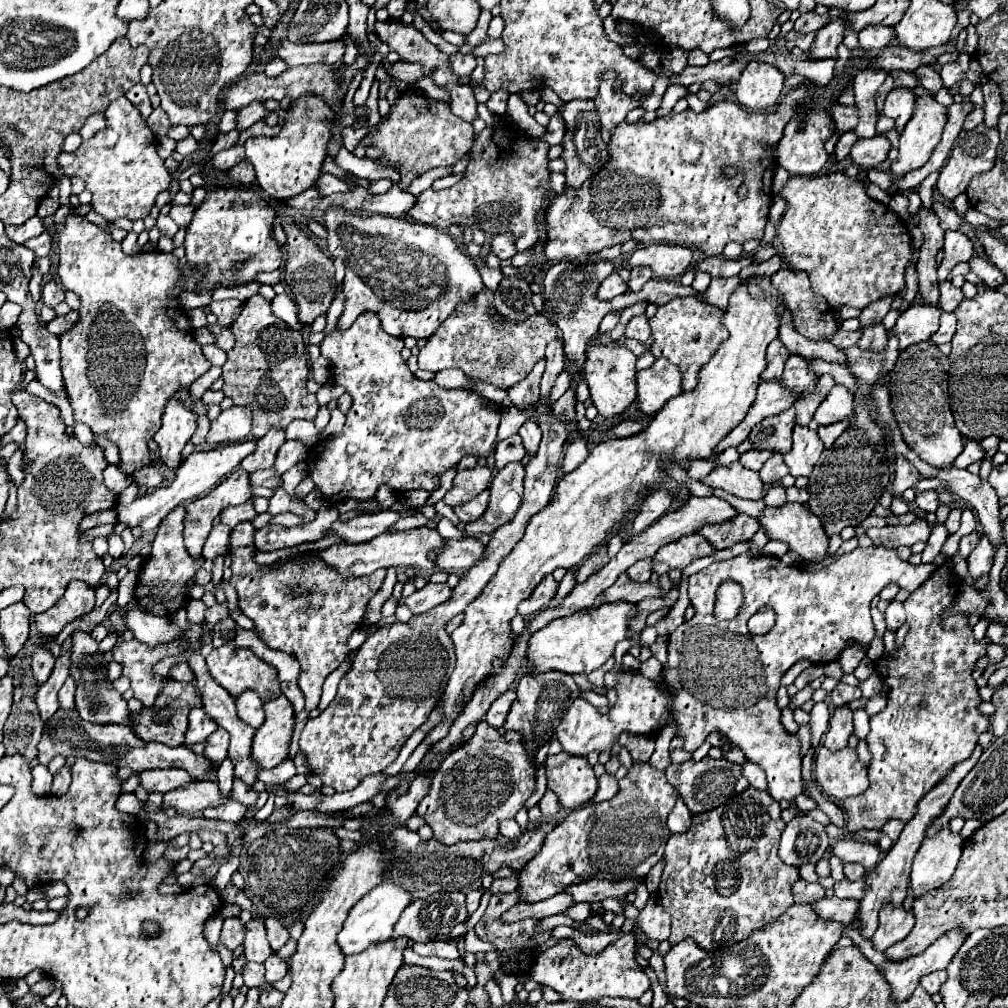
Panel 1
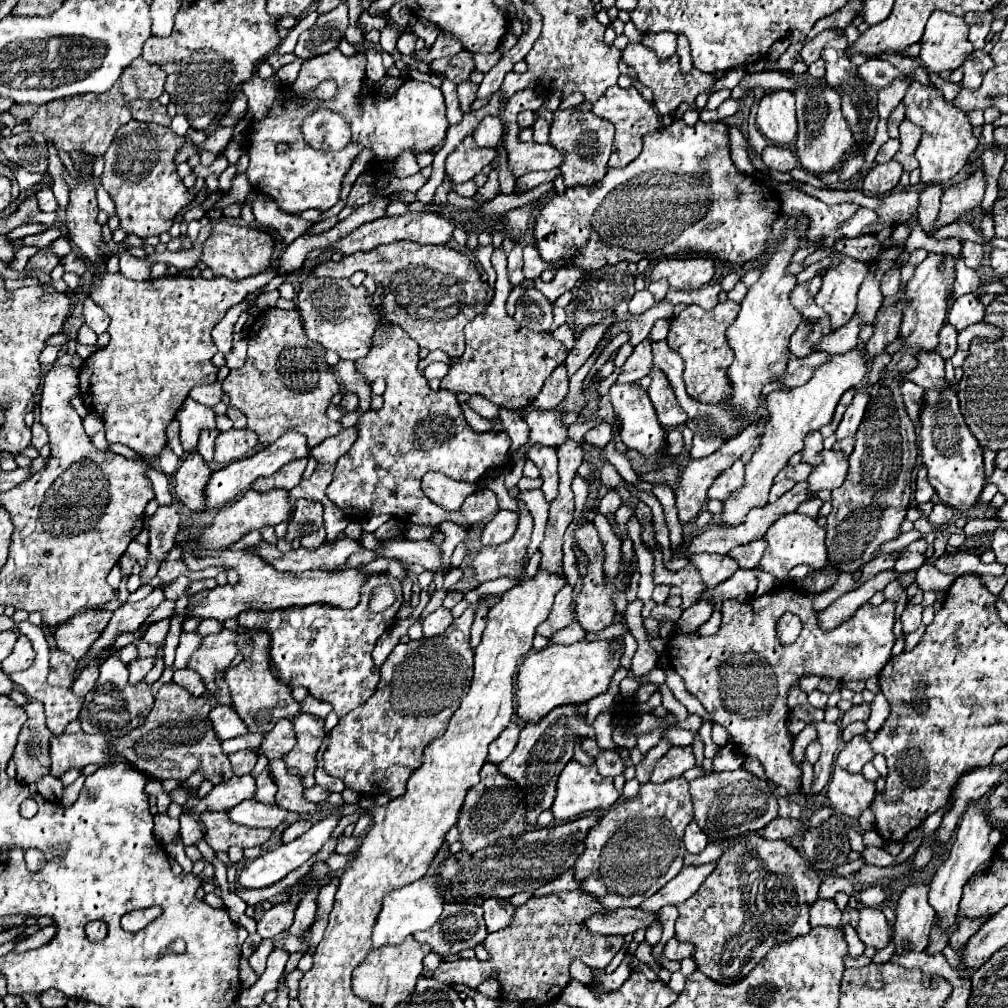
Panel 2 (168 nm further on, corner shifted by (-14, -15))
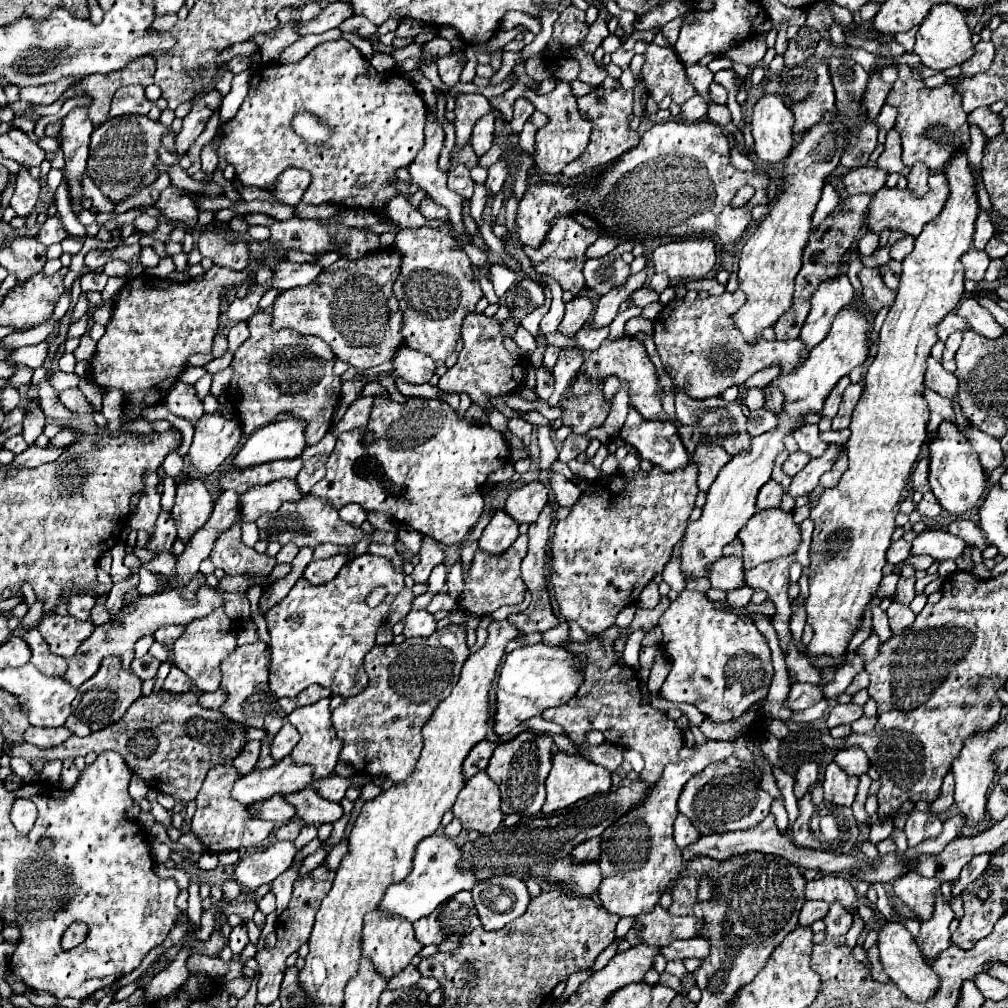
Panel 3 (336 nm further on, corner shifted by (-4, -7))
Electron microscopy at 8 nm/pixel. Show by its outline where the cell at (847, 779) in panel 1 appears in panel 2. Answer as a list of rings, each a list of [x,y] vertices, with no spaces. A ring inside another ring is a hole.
[[[839,766],[833,770],[827,788],[827,798],[837,812],[849,818],[859,818],[863,810],[871,804],[873,796],[875,782],[865,780],[863,774],[851,774]]]

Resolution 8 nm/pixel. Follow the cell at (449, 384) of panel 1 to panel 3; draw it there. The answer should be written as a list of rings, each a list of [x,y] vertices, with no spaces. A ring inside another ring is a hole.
[[[491,410],[491,414],[489,414],[489,424],[491,424],[493,428],[497,428],[499,432],[507,432],[507,430],[509,430],[509,426],[507,426],[507,416],[503,416],[499,410]]]

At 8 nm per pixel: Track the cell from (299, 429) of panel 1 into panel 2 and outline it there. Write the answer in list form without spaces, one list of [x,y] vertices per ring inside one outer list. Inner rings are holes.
[[[285,432],[275,444],[263,448],[261,452],[249,456],[249,458],[241,458],[237,462],[231,462],[229,466],[221,468],[221,470],[215,470],[211,472],[209,476],[209,482],[205,486],[205,506],[207,508],[221,508],[225,504],[229,504],[231,500],[235,500],[241,492],[249,490],[249,484],[253,484],[257,478],[263,478],[263,476],[271,476],[275,473],[283,464],[287,464],[289,460],[295,460],[295,458],[303,458],[309,454],[309,446],[307,446],[307,440],[303,436],[299,436],[299,432]]]

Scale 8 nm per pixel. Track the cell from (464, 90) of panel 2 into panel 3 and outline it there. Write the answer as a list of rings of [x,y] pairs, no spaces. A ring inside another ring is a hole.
[[[459,94],[457,104],[455,104],[455,132],[457,132],[457,142],[455,146],[467,146],[475,122],[491,112],[489,100],[481,94]]]

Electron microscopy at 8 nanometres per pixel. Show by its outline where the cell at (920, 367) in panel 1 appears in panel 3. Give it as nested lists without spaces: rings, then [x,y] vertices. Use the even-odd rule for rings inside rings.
[[[943,422],[939,428],[939,436],[933,438],[927,444],[927,448],[931,456],[931,466],[929,466],[931,492],[941,502],[941,506],[955,516],[961,516],[967,510],[975,508],[987,488],[987,472],[981,468],[977,454],[973,452],[969,440],[959,432],[955,424]]]

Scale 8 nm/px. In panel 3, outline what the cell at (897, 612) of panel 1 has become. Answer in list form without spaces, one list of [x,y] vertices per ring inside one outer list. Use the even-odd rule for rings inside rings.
[[[899,576],[897,602],[909,604],[913,598],[915,598],[915,578],[903,578],[903,576]]]

